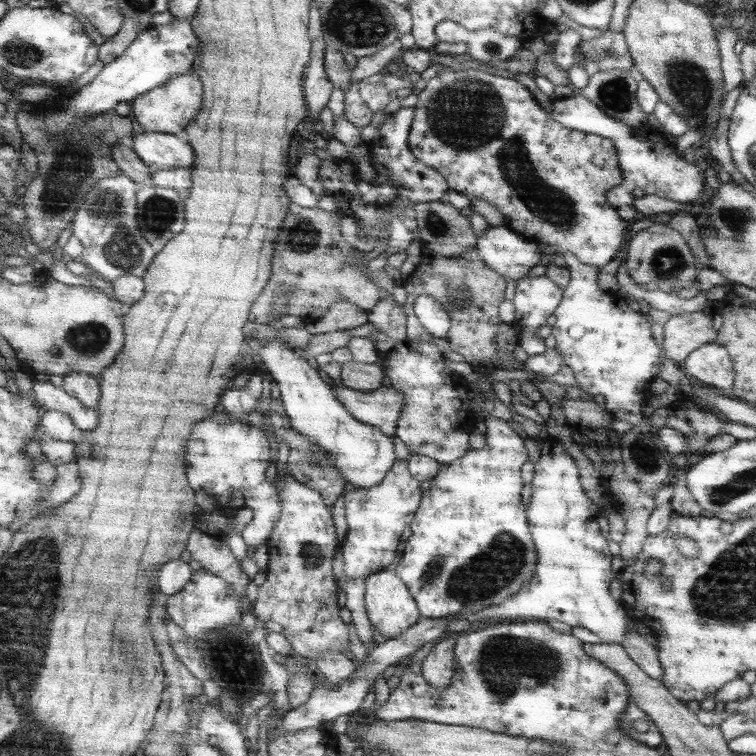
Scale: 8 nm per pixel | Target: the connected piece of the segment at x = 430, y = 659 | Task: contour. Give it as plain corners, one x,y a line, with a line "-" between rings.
446,635
434,642
421,663
421,676
431,688
443,692
453,676
455,635

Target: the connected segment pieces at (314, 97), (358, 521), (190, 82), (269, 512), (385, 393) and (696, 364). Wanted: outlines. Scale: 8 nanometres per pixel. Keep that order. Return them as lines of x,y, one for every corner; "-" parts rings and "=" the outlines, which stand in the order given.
317,37
313,41
313,57
305,70
304,91
309,104
309,121
317,122
321,118
321,112
325,110
325,104
333,90
333,85
325,76
325,37
=
405,459
395,460
378,485
361,490
353,488
342,494
347,530
345,540
339,544
339,551
345,577
365,578
396,561
401,532
411,522
421,500
419,483
409,474
=
191,68
185,74
171,78
169,82
149,90
147,94
137,97
132,101
133,114
144,132
159,132
163,134
183,134
193,122
193,118
201,112
204,102
203,82
=
223,411
221,414
213,414
211,418
199,422
193,428
185,460
187,460
187,466
189,466
189,482
191,482
191,486
195,490
205,490
207,496
215,500
218,511
221,512
227,509
236,511
237,508
248,507
255,512
253,522
240,534
243,542
251,547
267,545
271,539
271,532
273,532
275,524
281,518
282,504
279,491
267,477
267,470
273,462
271,462
269,438
267,438
267,434
263,429
237,419
227,411
=
326,379
336,387
337,399
349,410
359,422
368,423
377,427
389,437
394,436
394,430
399,418
399,412
404,408
403,396
393,386
381,386
380,389
361,393
335,384
333,380
=
715,342
705,343
691,351
679,365
687,378
695,378
715,392
730,396
734,373
727,351

